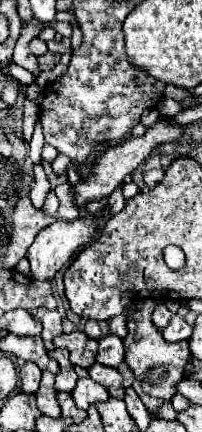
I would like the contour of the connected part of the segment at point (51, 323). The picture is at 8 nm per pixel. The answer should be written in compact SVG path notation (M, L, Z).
M38 308L36 310L36 320L42 322L44 330L42 330L42 340L46 350L54 350L54 338L62 334L62 316L58 314L58 310L46 310L46 308Z

